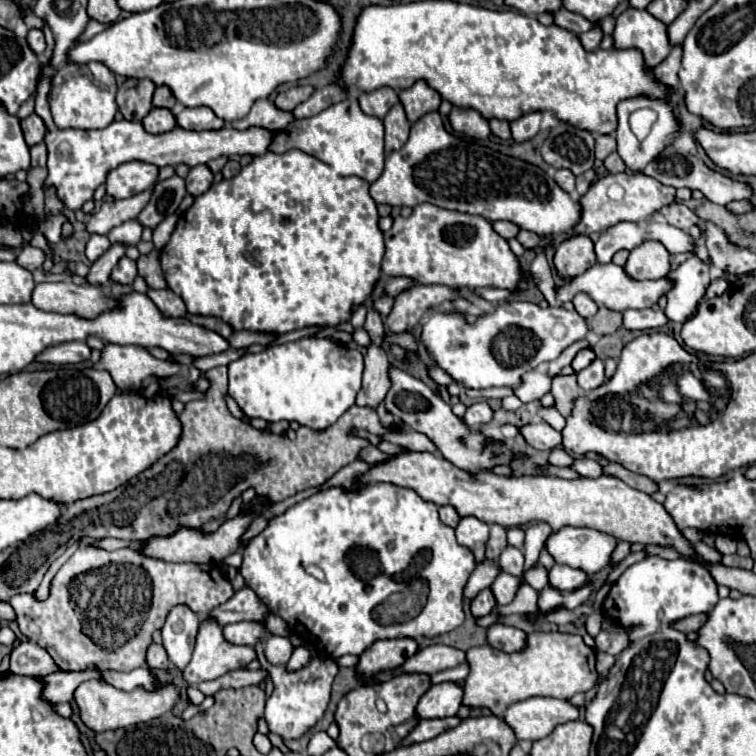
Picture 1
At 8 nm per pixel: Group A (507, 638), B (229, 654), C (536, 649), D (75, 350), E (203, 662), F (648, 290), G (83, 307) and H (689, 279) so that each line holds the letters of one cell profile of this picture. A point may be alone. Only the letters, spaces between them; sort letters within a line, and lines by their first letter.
A
B E
C
D
F
G
H

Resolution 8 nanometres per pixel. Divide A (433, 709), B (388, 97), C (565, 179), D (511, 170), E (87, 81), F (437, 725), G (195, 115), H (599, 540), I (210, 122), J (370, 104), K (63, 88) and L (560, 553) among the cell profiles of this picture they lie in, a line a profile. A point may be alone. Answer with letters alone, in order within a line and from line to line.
A
B J
C
D
E K
F
G I
H L

